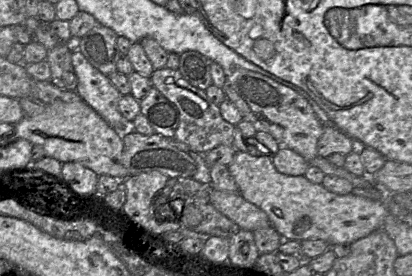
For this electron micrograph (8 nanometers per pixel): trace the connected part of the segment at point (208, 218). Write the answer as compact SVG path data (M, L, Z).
M169 178L164 188L152 199L154 217L159 222L178 222L182 227L195 232L230 238L240 228L211 204L209 198L211 189L210 184L200 183L192 178Z

